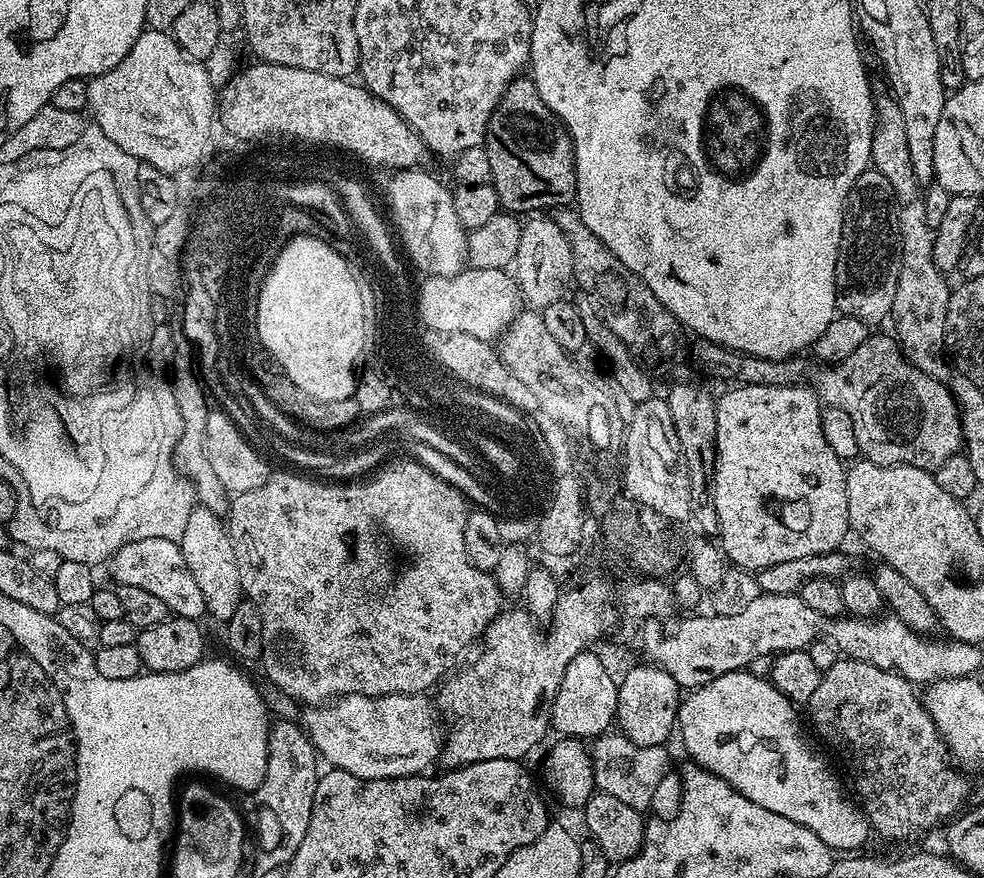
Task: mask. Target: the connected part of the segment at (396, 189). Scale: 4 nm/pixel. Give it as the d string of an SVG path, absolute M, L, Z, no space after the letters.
M396 170L389 175L392 177L388 180L386 212L403 251L406 256L408 251L412 259L409 261L415 267L428 276L454 276L466 267L467 233L462 222L458 222L458 214L454 214L450 188L438 177L424 171Z

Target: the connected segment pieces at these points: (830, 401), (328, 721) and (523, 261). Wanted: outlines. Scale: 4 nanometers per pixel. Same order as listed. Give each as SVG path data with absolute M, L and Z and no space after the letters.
M869 335L868 340L862 342L862 346L858 346L858 350L854 350L854 354L845 360L817 366L807 383L814 386L825 405L841 408L850 414L850 422L854 422L854 438L858 440L859 455L863 459L885 466L909 464L915 468L935 470L946 462L946 458L957 455L963 449L960 407L941 380L912 364L899 343L891 335L888 336Z
M427 695L410 696L341 696L323 706L308 706L303 709L302 727L308 733L313 748L321 757L329 760L332 768L354 774L367 780L396 780L399 776L414 776L425 771L431 760L439 757L441 737L436 737L436 720L432 717L434 704Z
M536 214L522 224L522 238L518 238L518 254L514 261L514 279L523 303L532 310L542 310L550 302L565 299L564 292L573 283L572 255L566 234L547 215Z

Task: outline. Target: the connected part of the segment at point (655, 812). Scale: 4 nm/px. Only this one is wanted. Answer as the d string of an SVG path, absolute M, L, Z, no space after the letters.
M603 734L591 741L590 751L593 766L593 782L599 791L634 806L641 814L652 807L651 815L657 820L669 820L678 814L682 776L672 772L672 760L664 746L638 746L622 734Z

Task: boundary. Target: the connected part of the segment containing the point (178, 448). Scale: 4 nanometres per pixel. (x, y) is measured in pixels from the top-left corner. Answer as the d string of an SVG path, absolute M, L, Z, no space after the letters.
M184 338L176 341L175 372L176 380L171 381L171 386L174 398L178 402L178 410L182 410L182 427L178 444L172 450L172 462L176 466L176 471L194 486L199 507L208 508L217 514L227 513L230 493L222 486L222 482L218 482L217 476L214 475L214 469L210 466L210 458L206 458L204 449L206 418L210 411L210 400L206 395L203 383L198 379L197 369L194 367L194 349Z

